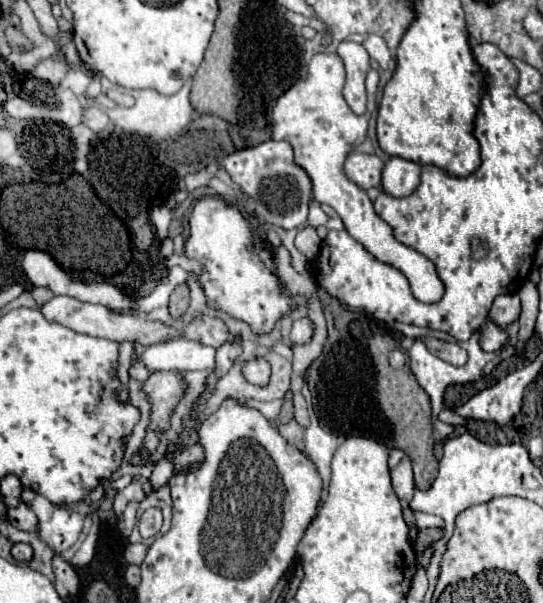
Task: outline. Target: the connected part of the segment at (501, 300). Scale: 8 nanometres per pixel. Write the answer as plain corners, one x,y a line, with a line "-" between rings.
506,294
498,296
488,312
488,316
500,324
500,326
510,326
514,320
520,316
520,298
516,294

